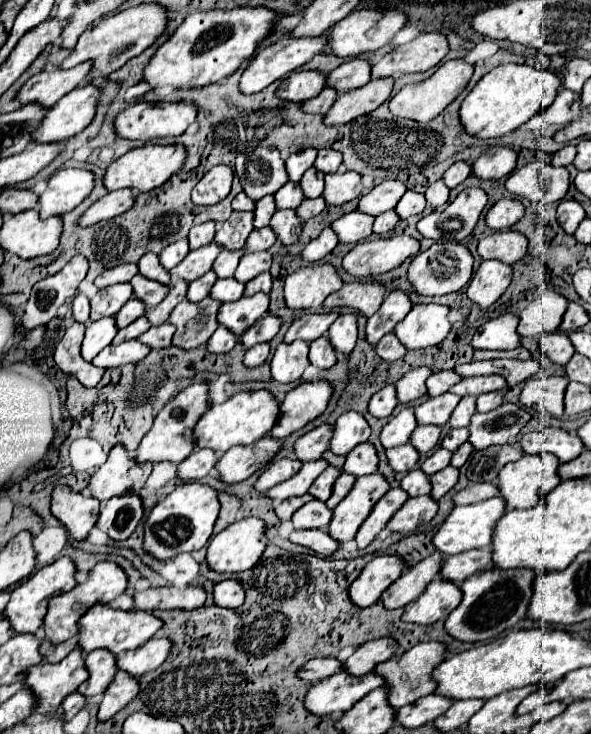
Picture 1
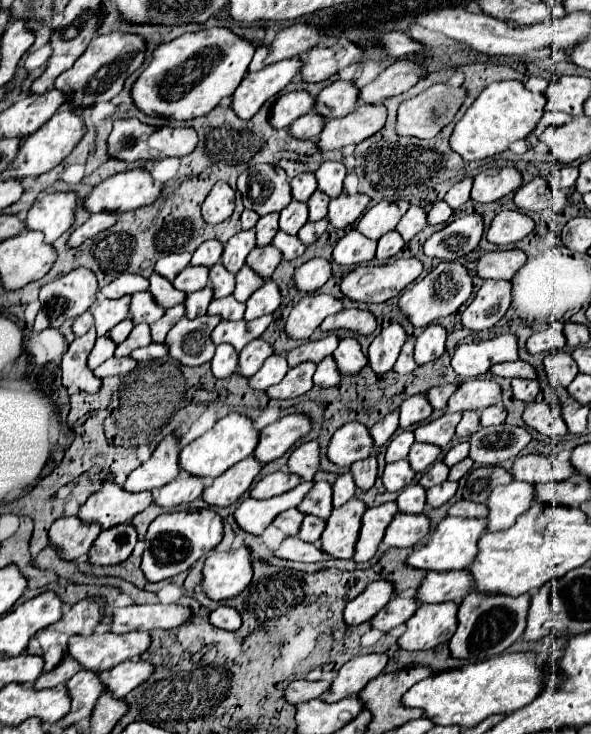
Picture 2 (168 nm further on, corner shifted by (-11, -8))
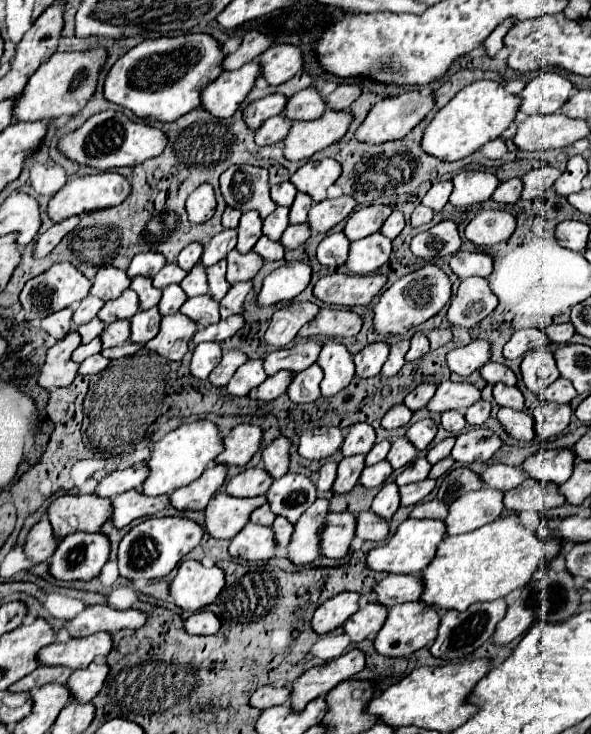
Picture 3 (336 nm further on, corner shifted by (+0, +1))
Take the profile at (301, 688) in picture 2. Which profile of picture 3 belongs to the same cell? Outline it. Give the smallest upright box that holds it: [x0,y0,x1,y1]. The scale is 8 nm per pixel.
[250,685,290,709]

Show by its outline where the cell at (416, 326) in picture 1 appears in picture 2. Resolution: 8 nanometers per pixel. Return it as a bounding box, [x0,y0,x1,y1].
[415,324,447,364]

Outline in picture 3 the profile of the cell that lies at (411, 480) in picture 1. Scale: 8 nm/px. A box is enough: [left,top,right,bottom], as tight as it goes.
[370,483,400,519]

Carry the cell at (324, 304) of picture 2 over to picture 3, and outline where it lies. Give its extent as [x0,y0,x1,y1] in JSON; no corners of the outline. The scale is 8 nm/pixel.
[266,303,318,349]

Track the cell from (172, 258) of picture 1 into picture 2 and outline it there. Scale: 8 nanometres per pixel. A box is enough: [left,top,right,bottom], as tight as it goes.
[155,252,191,280]

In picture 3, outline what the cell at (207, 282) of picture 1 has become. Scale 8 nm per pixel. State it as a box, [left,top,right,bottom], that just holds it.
[158,285,188,315]

